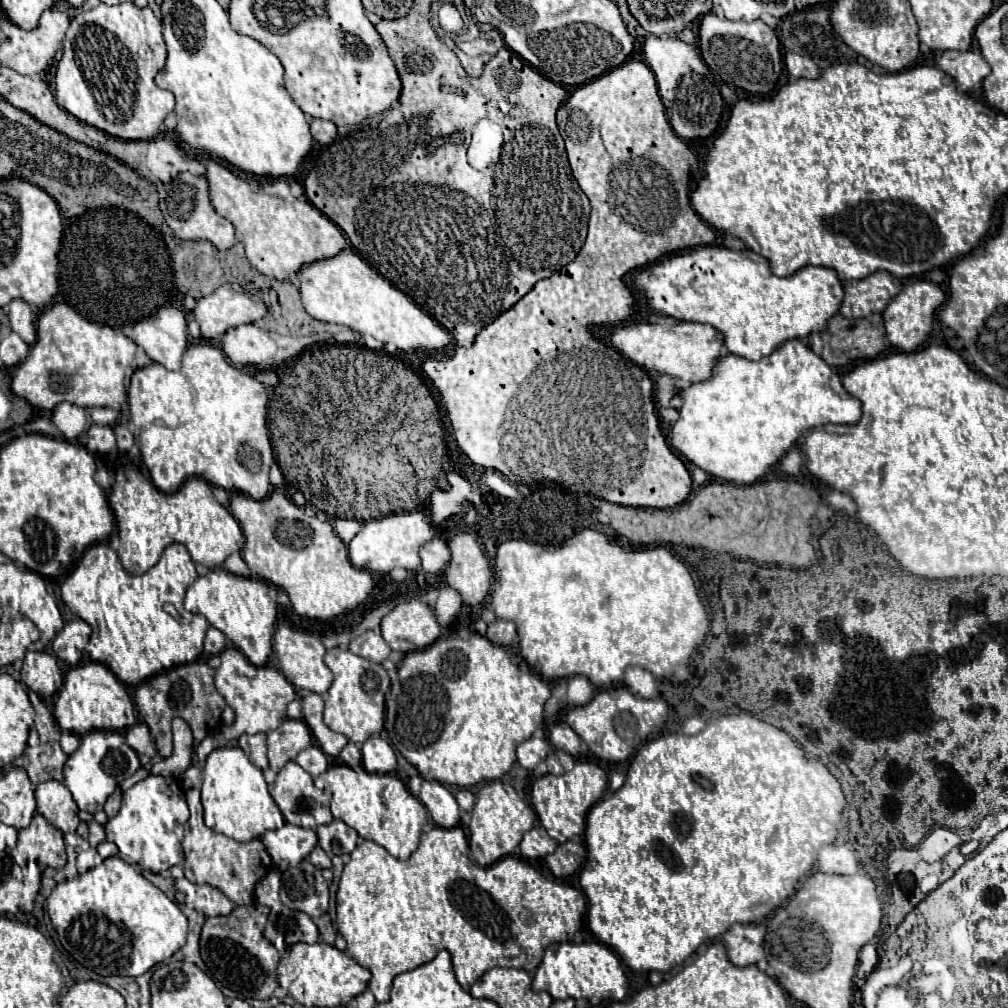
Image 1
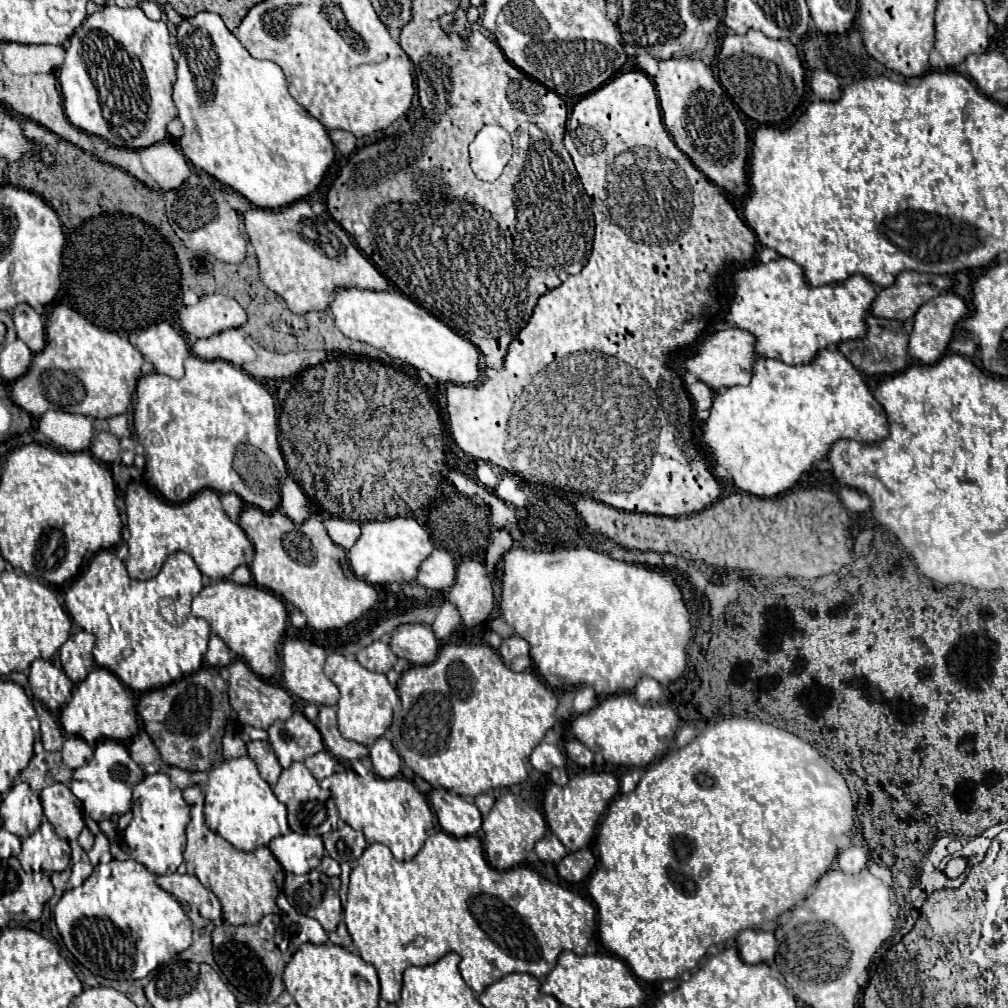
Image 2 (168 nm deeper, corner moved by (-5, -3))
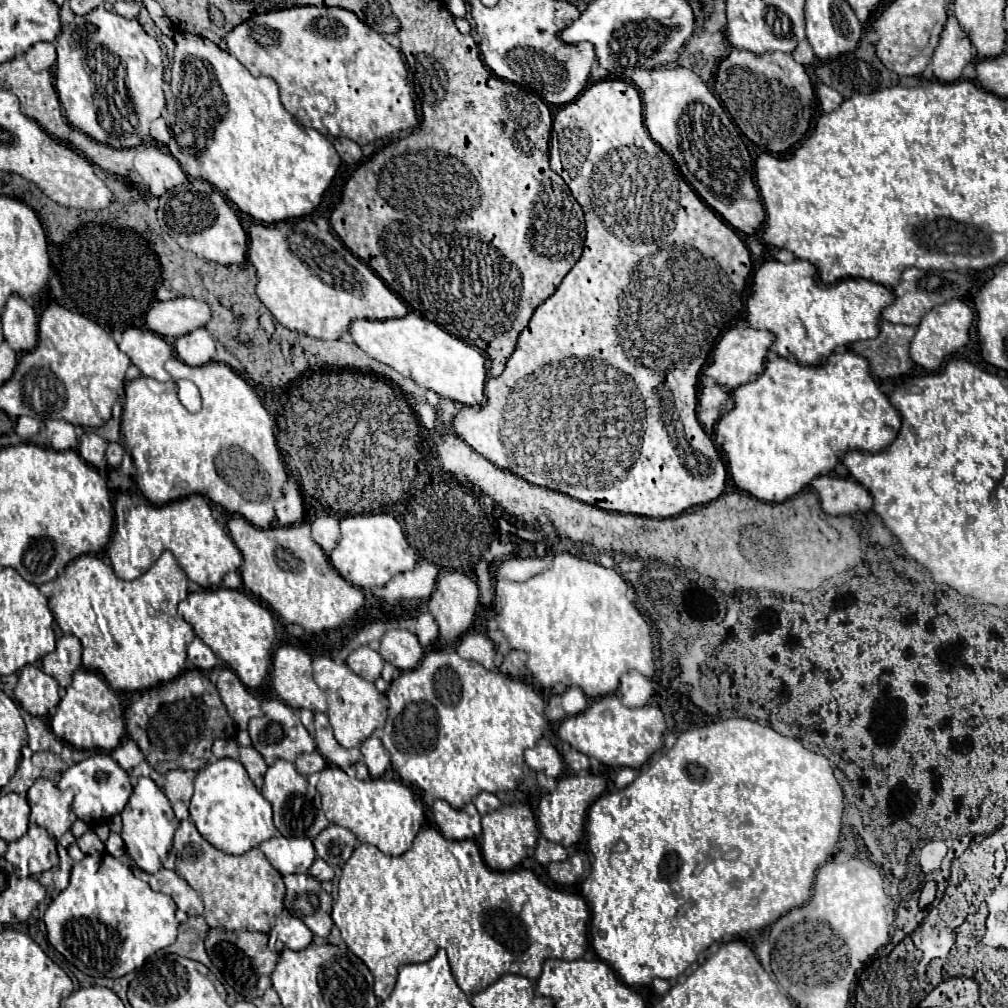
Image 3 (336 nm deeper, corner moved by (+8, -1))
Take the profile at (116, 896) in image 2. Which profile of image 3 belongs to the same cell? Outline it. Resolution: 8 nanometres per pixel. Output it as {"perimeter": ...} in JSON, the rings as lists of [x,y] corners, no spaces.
{"perimeter":[[[109,853],[75,861],[71,883],[45,911],[49,943],[79,971],[91,977],[123,977],[177,939],[175,901],[153,891]]]}

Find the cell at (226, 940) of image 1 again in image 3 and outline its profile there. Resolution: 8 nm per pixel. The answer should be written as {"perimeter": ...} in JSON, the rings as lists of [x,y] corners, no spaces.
{"perimeter":[[[209,929],[205,947],[207,947],[207,953],[209,953],[213,965],[221,971],[225,981],[247,1001],[261,997],[271,987],[271,973],[277,965],[277,953],[269,951],[265,933]]]}

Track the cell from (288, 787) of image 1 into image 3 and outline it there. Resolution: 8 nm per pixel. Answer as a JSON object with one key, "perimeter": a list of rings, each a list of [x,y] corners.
{"perimeter":[[[277,761],[265,773],[265,783],[261,789],[263,797],[273,807],[273,825],[283,837],[309,837],[315,839],[327,825],[327,817],[321,811],[321,795],[315,791],[315,797],[309,793],[309,783],[295,771],[295,765],[289,761]]]}

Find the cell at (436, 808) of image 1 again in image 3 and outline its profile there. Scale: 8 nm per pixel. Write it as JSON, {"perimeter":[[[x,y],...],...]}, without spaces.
{"perimeter":[[[435,801],[431,811],[439,831],[443,831],[447,839],[476,839],[482,833],[481,816],[473,803],[463,809],[453,809],[445,801]]]}

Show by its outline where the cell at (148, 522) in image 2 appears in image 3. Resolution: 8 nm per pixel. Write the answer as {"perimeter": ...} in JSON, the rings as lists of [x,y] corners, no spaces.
{"perimeter":[[[127,493],[119,495],[115,501],[115,533],[107,549],[115,575],[133,581],[147,573],[163,551],[171,551],[187,577],[203,589],[217,587],[229,571],[239,571],[243,565],[241,551],[213,519],[211,505],[203,495],[191,495],[161,507],[135,505]]]}

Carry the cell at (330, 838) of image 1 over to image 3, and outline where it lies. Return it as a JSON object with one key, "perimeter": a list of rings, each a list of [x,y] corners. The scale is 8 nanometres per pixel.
{"perimeter":[[[331,823],[325,831],[321,831],[313,839],[313,845],[317,855],[321,859],[327,859],[327,863],[335,867],[335,865],[343,865],[351,857],[355,849],[355,835],[349,829]]]}

